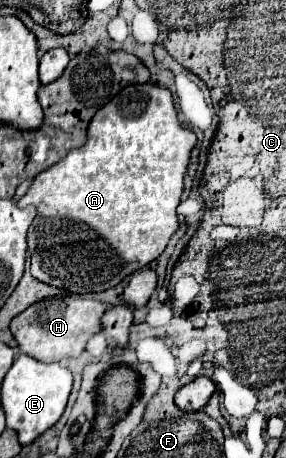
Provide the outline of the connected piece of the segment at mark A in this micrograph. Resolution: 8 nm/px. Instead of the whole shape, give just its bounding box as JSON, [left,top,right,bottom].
[16,82,196,294]

